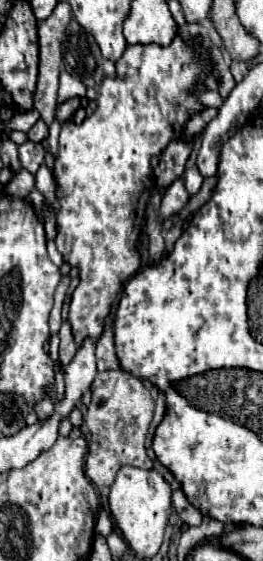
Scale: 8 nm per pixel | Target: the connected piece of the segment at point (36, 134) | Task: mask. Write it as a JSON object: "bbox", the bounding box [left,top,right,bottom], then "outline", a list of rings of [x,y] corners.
{"bbox":[28,118,48,142],"outline":[[[42,118],[28,130],[28,138],[32,142],[42,142],[42,140],[48,138],[48,126],[46,126],[46,122]]]}

